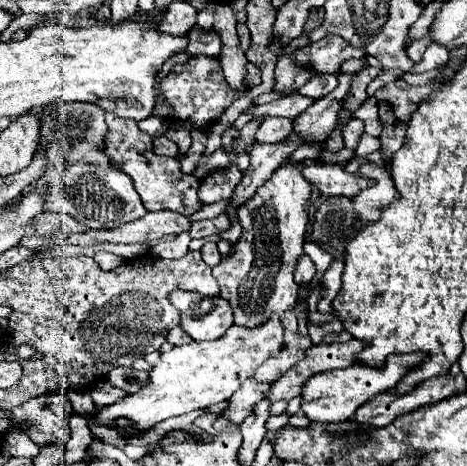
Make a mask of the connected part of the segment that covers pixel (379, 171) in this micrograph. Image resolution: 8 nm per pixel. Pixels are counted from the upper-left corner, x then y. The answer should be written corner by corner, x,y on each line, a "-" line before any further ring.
362,165
358,171
364,177
372,177
376,183
370,189
366,189
366,191
362,191
362,193
358,193
354,197
354,205
358,209
358,217
360,219
358,219
352,235
360,227
364,227
366,223
376,221
380,217
380,207
382,205
398,199
398,191
394,189
394,183
390,183
390,173
384,167
378,167
378,165

